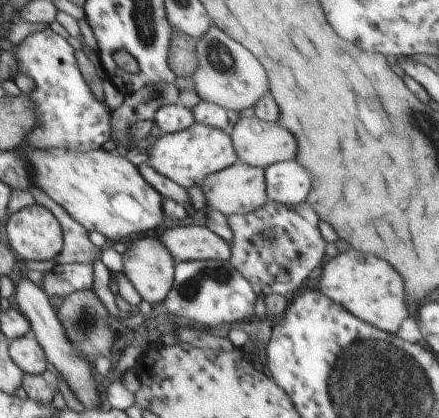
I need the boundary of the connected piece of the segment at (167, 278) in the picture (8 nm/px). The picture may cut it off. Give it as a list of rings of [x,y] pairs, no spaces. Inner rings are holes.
[[[159,234],[144,235],[140,239],[127,244],[126,251],[122,254],[122,259],[124,266],[122,273],[136,288],[141,298],[151,305],[164,301],[174,283],[176,259],[160,241]]]

